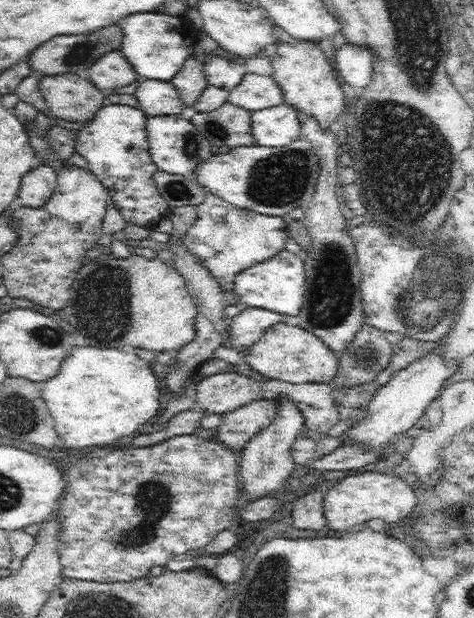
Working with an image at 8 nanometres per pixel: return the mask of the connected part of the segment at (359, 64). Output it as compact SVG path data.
M345 43L335 53L337 76L354 89L365 89L372 81L376 56L367 47Z

